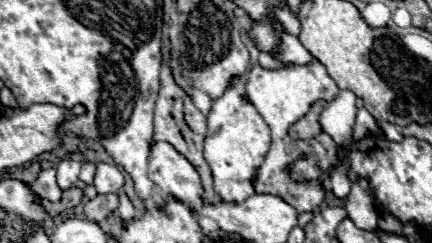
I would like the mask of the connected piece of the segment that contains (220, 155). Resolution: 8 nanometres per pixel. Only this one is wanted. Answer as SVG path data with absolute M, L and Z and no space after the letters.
M244 78L232 80L232 86L212 102L208 114L208 136L204 142L204 158L214 176L214 190L222 200L232 202L244 202L256 192L254 178L270 148L270 128L244 96L244 84Z

